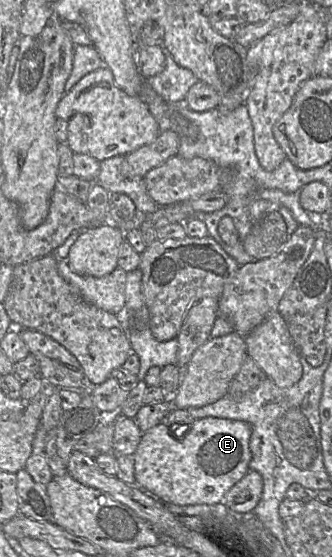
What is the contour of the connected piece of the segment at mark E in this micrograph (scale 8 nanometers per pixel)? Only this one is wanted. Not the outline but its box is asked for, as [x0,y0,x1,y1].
[134,417,251,505]

